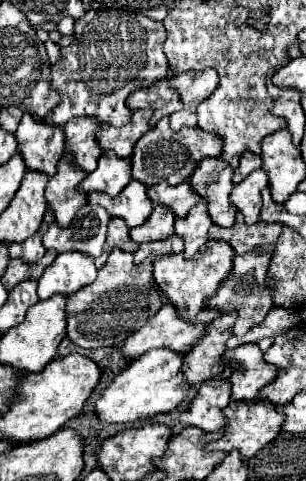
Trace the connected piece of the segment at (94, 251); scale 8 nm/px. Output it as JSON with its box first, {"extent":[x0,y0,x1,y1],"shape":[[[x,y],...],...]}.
{"extent":[43,206,109,258],"shape":[[[83,206],[69,228],[59,228],[51,224],[43,234],[45,250],[61,252],[83,252],[91,258],[101,256],[105,234],[107,234],[109,214],[99,206]]]}

